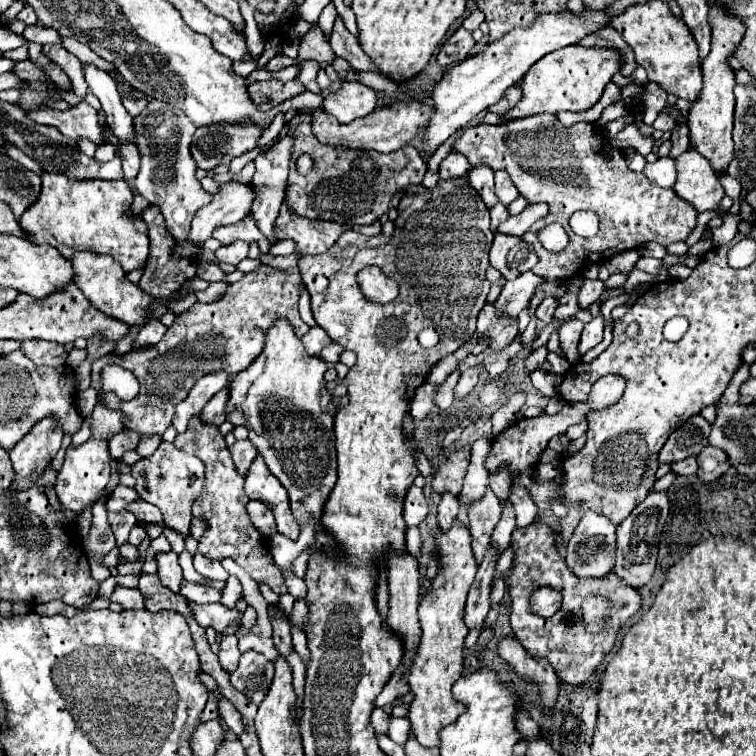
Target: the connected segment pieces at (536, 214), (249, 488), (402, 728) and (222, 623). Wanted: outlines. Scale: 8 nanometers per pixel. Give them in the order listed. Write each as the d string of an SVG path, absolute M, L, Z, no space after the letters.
M538 203L538 205L528 205L520 215L508 217L504 223L500 223L498 233L522 237L522 235L524 235L538 219L542 219L546 213L548 213L548 209L546 209L546 205L542 205L542 203Z
M258 455L246 473L246 495L250 499L258 499L270 507L276 519L276 529L284 537L296 541L300 533L300 525L294 519L288 503L288 493L282 483L268 471L262 457Z
M392 717L392 721L390 721L390 729L388 729L388 737L390 737L394 743L404 745L404 741L408 741L410 733L412 733L412 723L410 723L408 717L404 717L404 719L396 719L396 717Z
M190 603L194 609L194 617L202 627L214 627L216 631L226 631L230 625L240 627L242 625L242 613L234 607L228 609L222 603L214 603L214 605L194 605Z

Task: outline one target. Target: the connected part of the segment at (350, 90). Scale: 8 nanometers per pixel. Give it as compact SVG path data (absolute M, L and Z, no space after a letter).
M344 81L342 87L324 97L322 103L322 109L334 115L340 123L352 123L354 119L366 117L374 107L376 93L358 81Z

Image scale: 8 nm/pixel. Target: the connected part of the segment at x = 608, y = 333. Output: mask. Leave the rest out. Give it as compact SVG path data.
M612 324L605 325L603 340L582 356L583 363L591 363L592 360L598 357L610 345L613 339L612 327Z

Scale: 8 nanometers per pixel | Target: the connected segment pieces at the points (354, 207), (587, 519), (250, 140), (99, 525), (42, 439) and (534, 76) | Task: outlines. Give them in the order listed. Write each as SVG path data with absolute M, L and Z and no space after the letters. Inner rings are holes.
M308 113L296 115L290 123L290 131L296 135L296 149L290 165L290 189L286 189L286 203L290 209L310 219L326 219L342 225L370 225L388 211L388 203L398 189L420 185L426 173L424 159L412 145L388 155L366 149L328 147L318 143L310 133L312 129ZM304 153L308 153L314 161L314 167L308 175L300 175L296 171L296 161Z
M586 511L568 539L566 563L578 577L598 579L614 569L616 527L602 515Z
M210 125L198 127L190 153L200 169L214 169L216 165L230 163L234 157L252 151L262 133L254 125Z
M100 499L92 513L94 513L94 519L92 519L92 527L90 527L90 533L86 535L86 551L88 551L88 557L90 557L90 569L92 569L92 577L98 579L100 583L104 579L110 577L110 571L108 567L102 565L102 559L104 555L116 547L116 541L114 541L114 533L106 521L106 509L104 509L104 501L106 499Z
M56 415L44 417L30 429L26 437L14 445L10 459L16 471L16 489L26 489L32 481L50 465L52 457L58 453L62 443L62 425Z
M570 45L542 57L538 65L532 65L522 79L522 99L504 113L506 121L530 117L536 113L560 113L560 111L588 111L604 91L604 85L618 73L618 53L614 49L586 49L582 45Z

